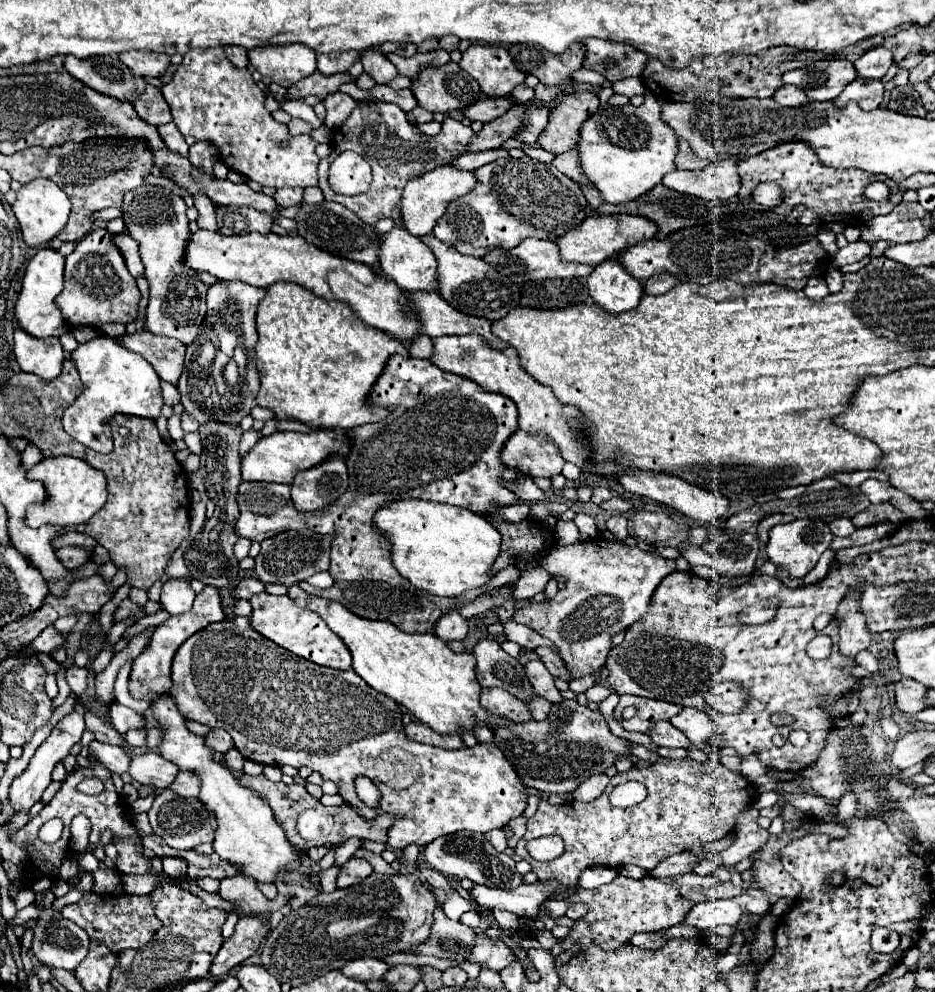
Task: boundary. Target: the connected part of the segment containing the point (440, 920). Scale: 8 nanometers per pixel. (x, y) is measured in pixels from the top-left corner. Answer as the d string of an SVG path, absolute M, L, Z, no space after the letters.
M438 906L434 910L434 926L430 940L420 946L420 954L452 962L464 962L472 946L476 946L474 928L462 924L460 920L450 920Z

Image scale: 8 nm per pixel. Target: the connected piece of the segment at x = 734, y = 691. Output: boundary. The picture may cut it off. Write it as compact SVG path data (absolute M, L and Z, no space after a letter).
M723 682L712 687L704 694L704 699L709 706L718 712L740 712L746 702L746 694L740 690L738 684Z

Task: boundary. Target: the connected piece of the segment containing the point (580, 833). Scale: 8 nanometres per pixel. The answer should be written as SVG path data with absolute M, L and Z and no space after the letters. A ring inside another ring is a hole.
M662 760L658 764L652 766L644 766L640 770L630 768L624 774L616 774L610 784L606 786L604 794L600 798L596 798L594 802L566 802L566 804L558 804L552 806L546 800L542 800L538 804L538 810L532 818L528 818L526 822L526 834L522 836L522 840L518 842L518 846L514 848L514 852L518 856L522 856L526 862L530 862L532 870L538 874L538 880L558 880L562 886L556 890L556 894L562 894L566 890L578 888L578 876L582 870L590 868L590 866L610 866L610 868L622 868L626 864L636 864L644 870L652 870L660 860L678 854L678 852L686 852L686 850L694 850L698 852L700 846L708 844L708 842L716 842L722 840L724 836L728 836L730 832L734 832L736 828L736 820L738 814L746 808L750 808L754 804L756 798L756 788L752 782L748 782L744 776L728 770L722 762L694 762L694 760ZM628 780L638 780L646 786L648 796L644 802L630 806L630 808L614 808L608 800L610 792L618 786L624 784ZM542 834L558 834L564 840L564 854L552 862L538 862L534 860L528 852L526 852L526 842L532 838L540 838Z

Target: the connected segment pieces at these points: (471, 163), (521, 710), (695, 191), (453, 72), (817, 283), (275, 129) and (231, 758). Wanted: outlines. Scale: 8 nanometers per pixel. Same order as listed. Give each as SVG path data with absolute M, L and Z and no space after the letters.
M490 150L490 152L472 152L472 154L462 154L460 158L456 158L452 164L454 168L460 170L476 170L496 158L506 158L508 152L506 150Z
M484 688L480 694L480 704L484 710L508 718L512 722L528 722L530 712L526 704L502 688Z
M716 160L702 170L674 170L662 178L670 190L704 200L728 200L740 190L736 160Z
M456 62L424 68L410 90L422 108L442 114L448 110L462 110L480 98L478 82Z
M810 278L808 284L806 284L806 288L804 288L804 294L806 294L812 302L818 302L818 300L822 300L824 296L828 296L830 292L828 292L828 286L826 286L824 278Z
M194 48L184 54L182 64L176 68L174 78L162 86L162 94L172 110L174 124L182 134L190 134L196 140L210 140L220 150L220 158L230 170L256 180L262 186L318 186L318 162L314 148L316 142L310 136L290 136L288 126L276 122L264 108L266 94L256 86L248 68L236 68L226 58L224 48Z
M232 748L232 750L228 750L228 752L224 754L224 764L226 764L232 772L240 772L242 766L244 766L244 756L242 756L236 748Z

